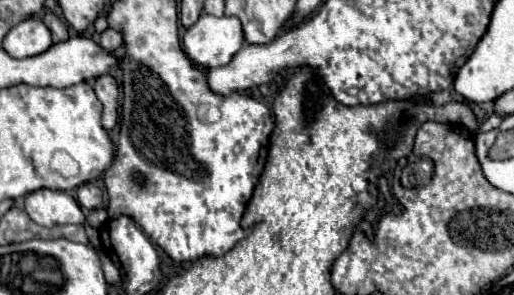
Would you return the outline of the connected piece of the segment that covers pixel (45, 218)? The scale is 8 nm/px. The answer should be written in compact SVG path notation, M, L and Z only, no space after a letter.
M39 189L25 199L27 215L41 227L77 223L85 225L85 215L79 203L65 191Z

